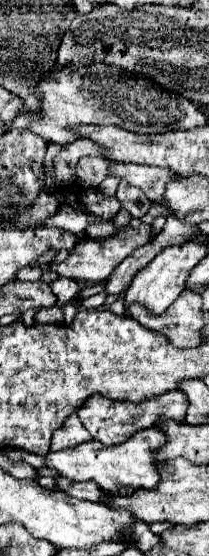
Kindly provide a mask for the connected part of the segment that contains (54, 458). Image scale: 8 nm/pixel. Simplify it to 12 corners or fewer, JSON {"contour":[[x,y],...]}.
{"contour":[[158,427],[126,443],[90,439],[50,451],[46,465],[74,481],[130,495],[160,483]]}

